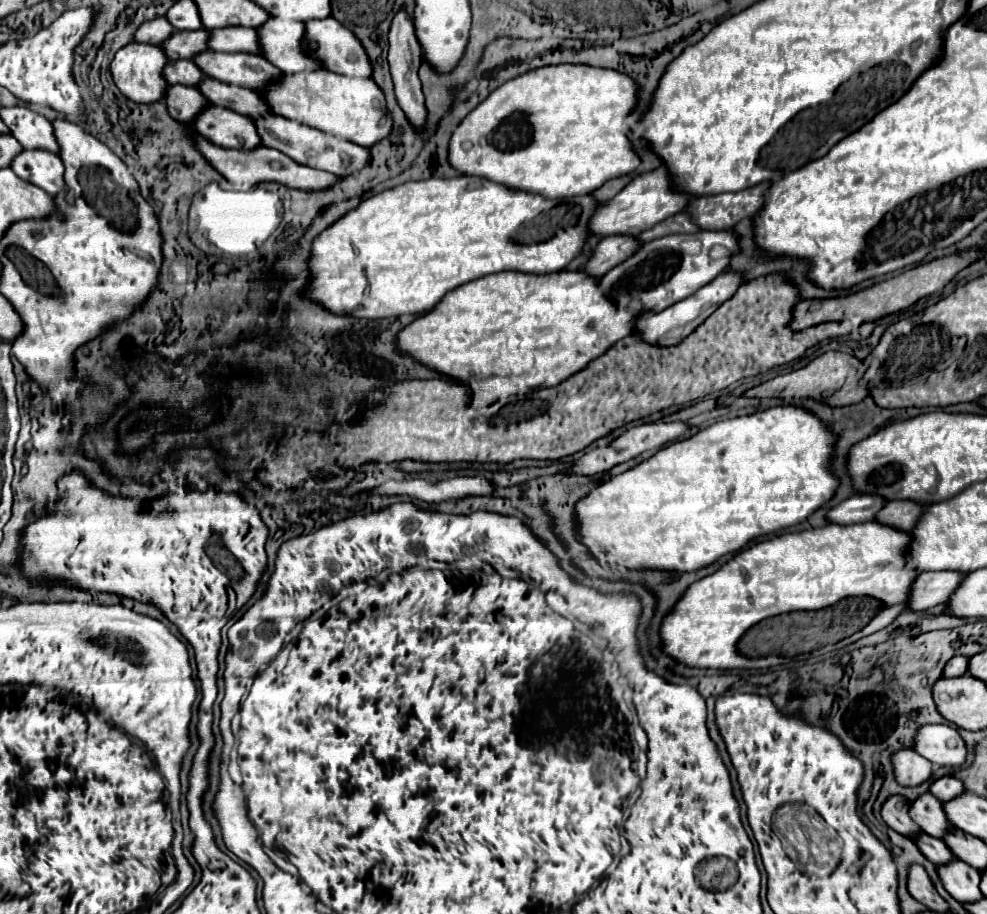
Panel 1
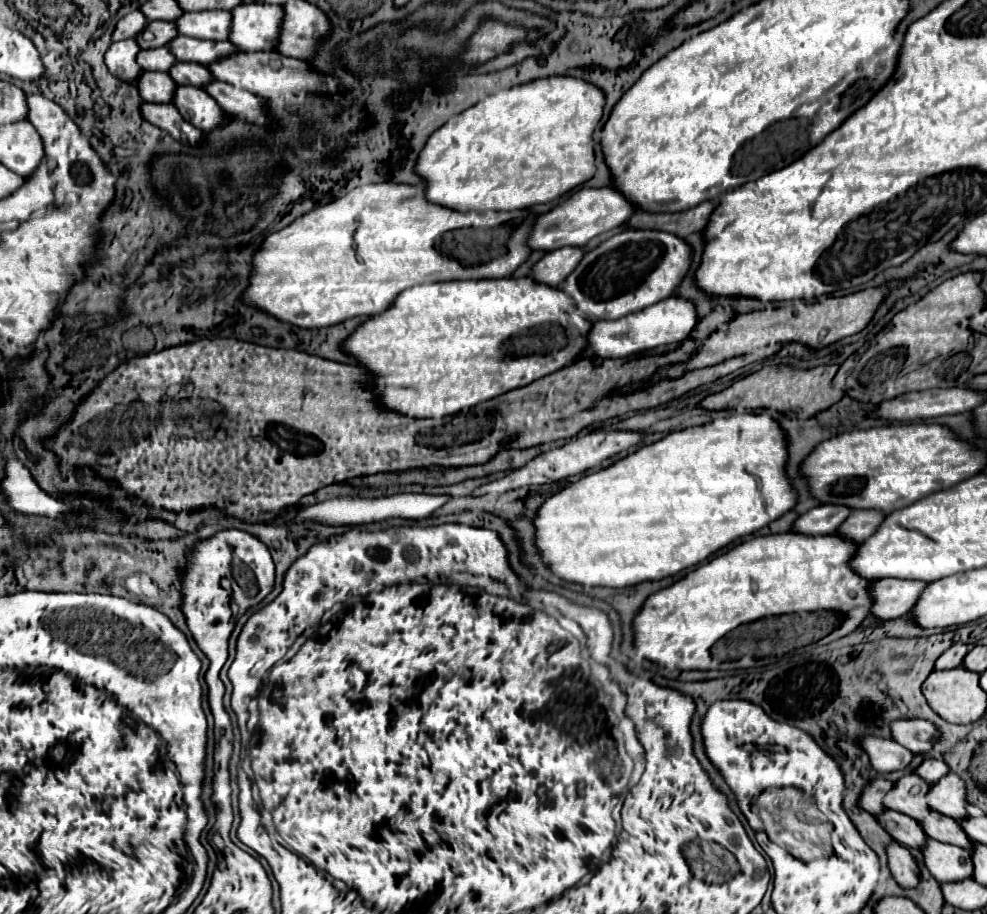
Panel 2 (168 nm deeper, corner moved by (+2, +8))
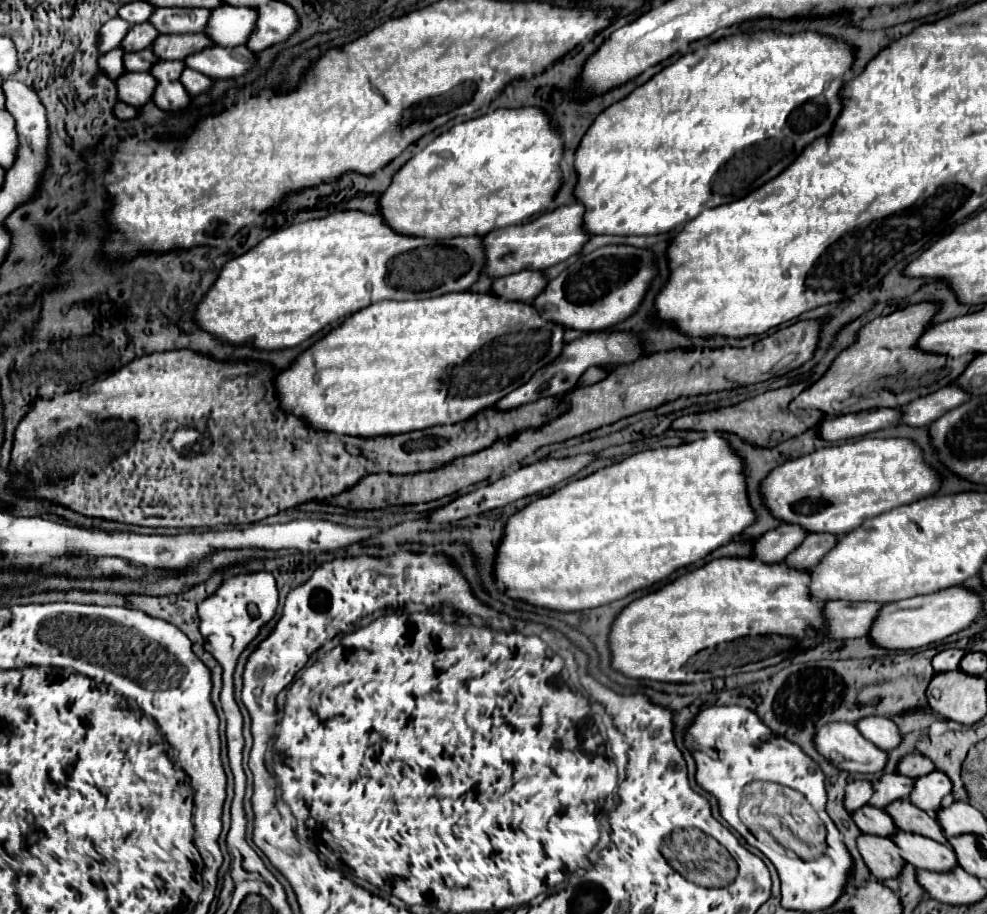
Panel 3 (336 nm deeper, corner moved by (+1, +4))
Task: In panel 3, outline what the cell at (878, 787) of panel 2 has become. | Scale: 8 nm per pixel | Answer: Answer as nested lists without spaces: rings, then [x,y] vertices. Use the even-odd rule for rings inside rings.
[[[857,780],[847,784],[847,798],[845,798],[845,810],[855,812],[863,808],[873,794],[873,782],[869,780]]]

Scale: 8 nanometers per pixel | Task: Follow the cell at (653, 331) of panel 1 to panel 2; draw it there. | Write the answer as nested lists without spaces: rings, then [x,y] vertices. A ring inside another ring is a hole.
[[[670,296],[670,298],[666,298],[654,306],[648,306],[646,310],[640,310],[638,314],[628,314],[626,318],[618,318],[614,322],[592,324],[586,350],[582,350],[582,356],[578,356],[578,358],[602,358],[602,360],[606,360],[606,358],[634,356],[634,354],[640,354],[644,350],[682,342],[684,338],[688,338],[688,334],[694,326],[696,326],[694,304]]]

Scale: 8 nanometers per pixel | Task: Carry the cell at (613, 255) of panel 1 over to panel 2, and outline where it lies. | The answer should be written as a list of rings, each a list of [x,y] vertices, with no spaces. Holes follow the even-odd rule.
[[[560,248],[546,254],[532,266],[530,276],[546,286],[560,286],[564,278],[574,270],[584,252],[580,248]]]

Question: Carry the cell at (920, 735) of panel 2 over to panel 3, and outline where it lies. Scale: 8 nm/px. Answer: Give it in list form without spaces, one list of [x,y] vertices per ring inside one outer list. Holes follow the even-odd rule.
[[[869,716],[869,718],[861,718],[855,726],[867,740],[875,742],[875,746],[879,746],[883,750],[893,750],[903,740],[897,724],[893,720],[889,720],[889,718]]]

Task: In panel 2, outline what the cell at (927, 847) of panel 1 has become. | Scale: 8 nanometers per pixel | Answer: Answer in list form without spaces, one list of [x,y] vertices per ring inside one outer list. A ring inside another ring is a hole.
[[[884,810],[882,814],[876,816],[878,824],[900,844],[908,846],[908,848],[922,848],[922,844],[926,844],[926,834],[922,830],[922,826],[902,814],[902,812],[894,812],[894,810]]]

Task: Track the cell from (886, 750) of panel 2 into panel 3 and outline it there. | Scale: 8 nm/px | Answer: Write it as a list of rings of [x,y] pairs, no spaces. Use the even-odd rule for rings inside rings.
[[[835,722],[823,726],[815,734],[815,746],[827,760],[847,772],[873,774],[887,764],[887,752],[863,738],[853,724]]]

